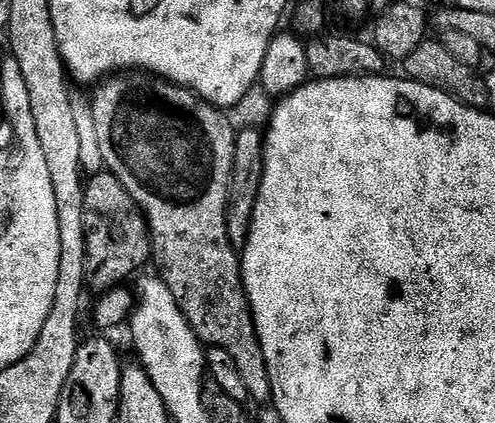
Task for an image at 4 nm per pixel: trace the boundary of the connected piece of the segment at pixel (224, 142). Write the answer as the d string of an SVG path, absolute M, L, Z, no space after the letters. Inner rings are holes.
M138 70L105 77L93 92L94 105L90 112L98 135L98 152L106 163L105 171L112 173L122 188L132 194L150 225L150 246L153 263L158 263L157 275L172 290L172 298L176 298L198 339L203 345L228 350L240 370L240 378L244 378L247 397L254 399L258 406L265 405L271 399L268 362L254 329L246 287L242 285L240 256L230 245L226 225L226 203L230 200L230 175L236 150L236 128L230 125L226 117L229 115L189 88Z

